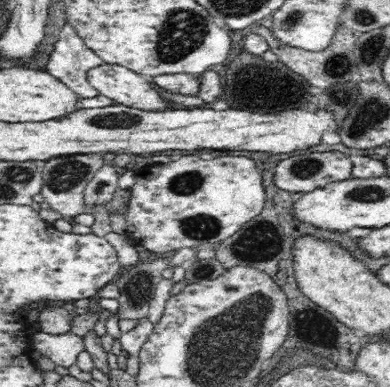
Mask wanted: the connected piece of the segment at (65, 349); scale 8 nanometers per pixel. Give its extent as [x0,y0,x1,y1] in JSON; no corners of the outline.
[30,331,85,371]

